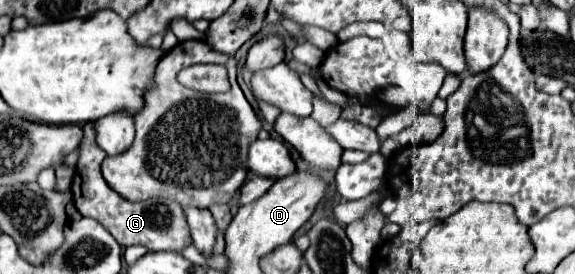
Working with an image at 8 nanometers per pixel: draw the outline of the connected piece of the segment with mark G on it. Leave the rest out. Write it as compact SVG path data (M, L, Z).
M94 122L84 124L84 138L80 144L76 174L72 180L72 198L74 198L74 204L80 210L80 214L98 220L124 248L140 244L152 252L156 252L156 250L182 252L188 244L192 244L184 208L176 200L168 200L168 198L150 198L144 202L128 202L128 200L120 198L102 178L100 164L102 164L104 156L106 156L106 152L96 144Z

